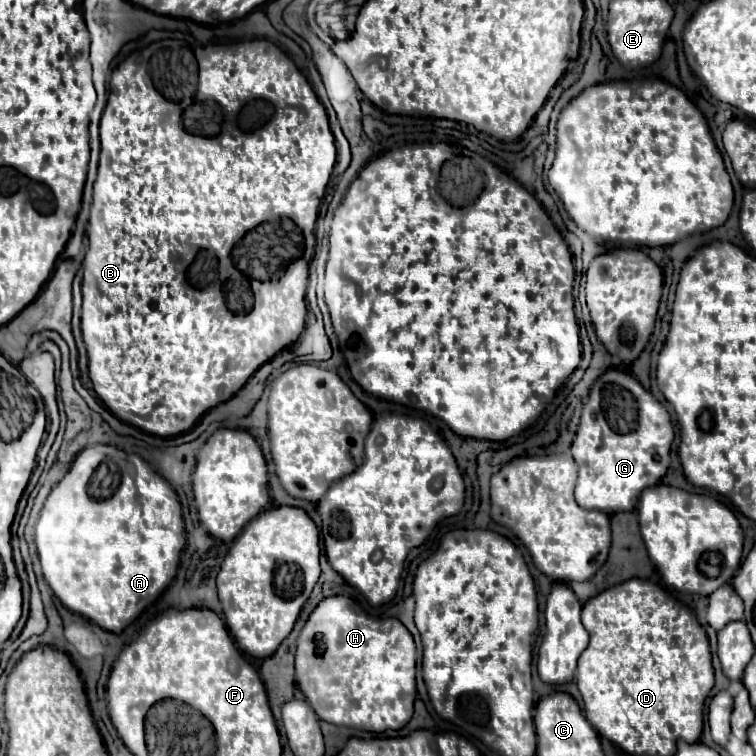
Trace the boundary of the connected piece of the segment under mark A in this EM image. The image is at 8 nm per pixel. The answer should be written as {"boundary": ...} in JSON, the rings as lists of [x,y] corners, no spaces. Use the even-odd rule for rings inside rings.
{"boundary":[[[94,443],[92,447],[86,447],[78,453],[70,471],[64,475],[64,479],[48,495],[48,499],[42,507],[40,519],[36,523],[36,529],[34,529],[34,541],[38,547],[38,557],[40,557],[44,579],[52,587],[54,595],[62,601],[62,605],[66,605],[74,613],[88,617],[90,621],[98,623],[106,631],[120,633],[120,631],[124,631],[124,627],[128,627],[140,615],[147,605],[153,603],[174,579],[176,569],[178,569],[178,561],[180,561],[180,551],[184,547],[184,519],[182,519],[181,505],[178,503],[174,489],[156,471],[152,471],[150,465],[142,457],[135,453],[126,453],[126,450],[120,447],[120,443],[118,445]]]}

